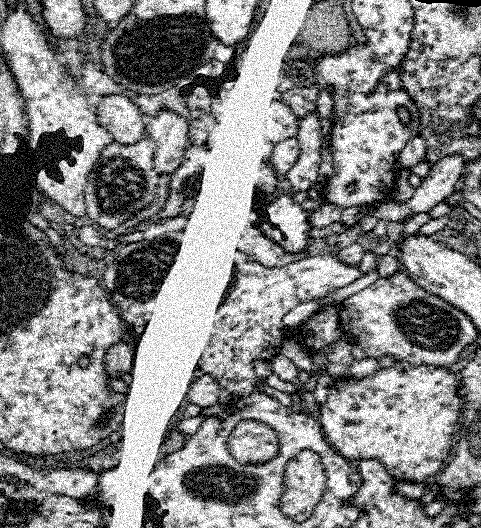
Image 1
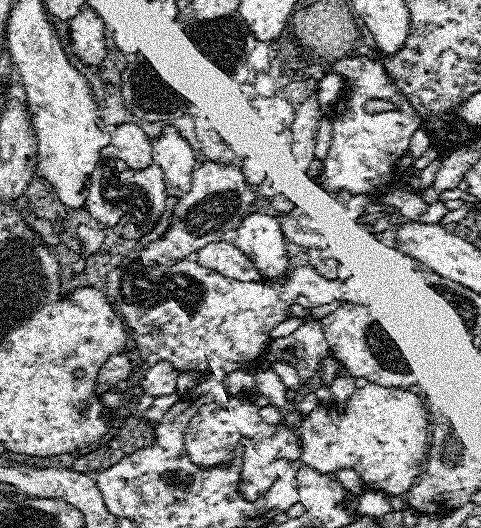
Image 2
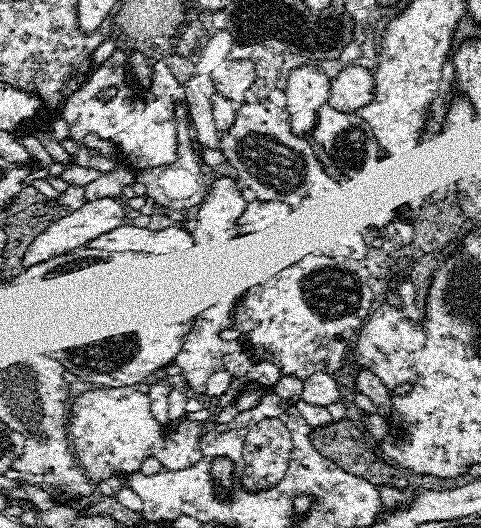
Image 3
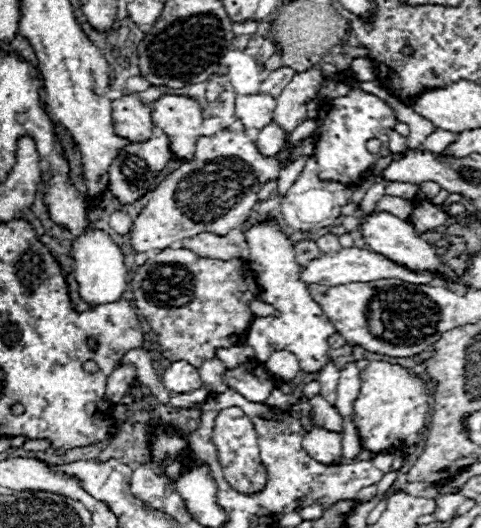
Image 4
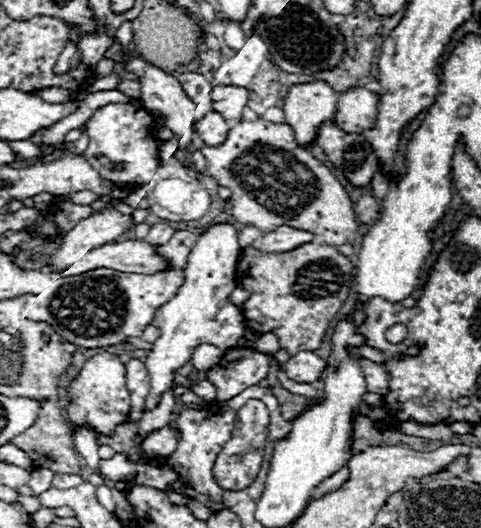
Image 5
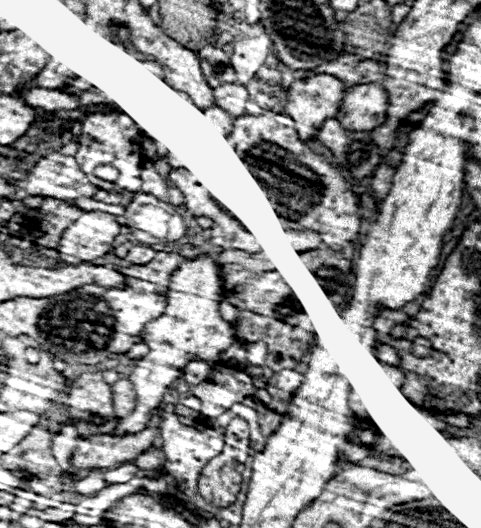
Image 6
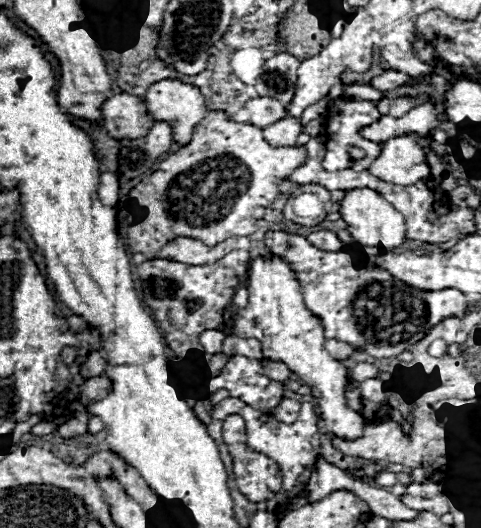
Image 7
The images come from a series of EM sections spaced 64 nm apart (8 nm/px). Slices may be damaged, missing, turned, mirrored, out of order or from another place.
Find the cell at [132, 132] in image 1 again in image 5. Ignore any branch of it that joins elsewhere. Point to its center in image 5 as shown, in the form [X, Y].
[358, 109]

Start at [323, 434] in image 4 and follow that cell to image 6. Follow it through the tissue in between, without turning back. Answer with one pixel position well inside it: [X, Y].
[152, 459]

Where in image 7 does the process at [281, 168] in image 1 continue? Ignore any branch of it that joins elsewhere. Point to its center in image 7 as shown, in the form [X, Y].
[284, 132]

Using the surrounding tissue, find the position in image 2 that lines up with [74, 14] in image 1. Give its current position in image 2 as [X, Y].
[96, 48]

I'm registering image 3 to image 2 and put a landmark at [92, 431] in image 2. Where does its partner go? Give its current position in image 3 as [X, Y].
[388, 450]

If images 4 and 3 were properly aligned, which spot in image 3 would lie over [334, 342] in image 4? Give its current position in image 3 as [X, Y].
[173, 371]

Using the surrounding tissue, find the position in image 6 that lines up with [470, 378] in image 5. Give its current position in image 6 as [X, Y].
[473, 377]

